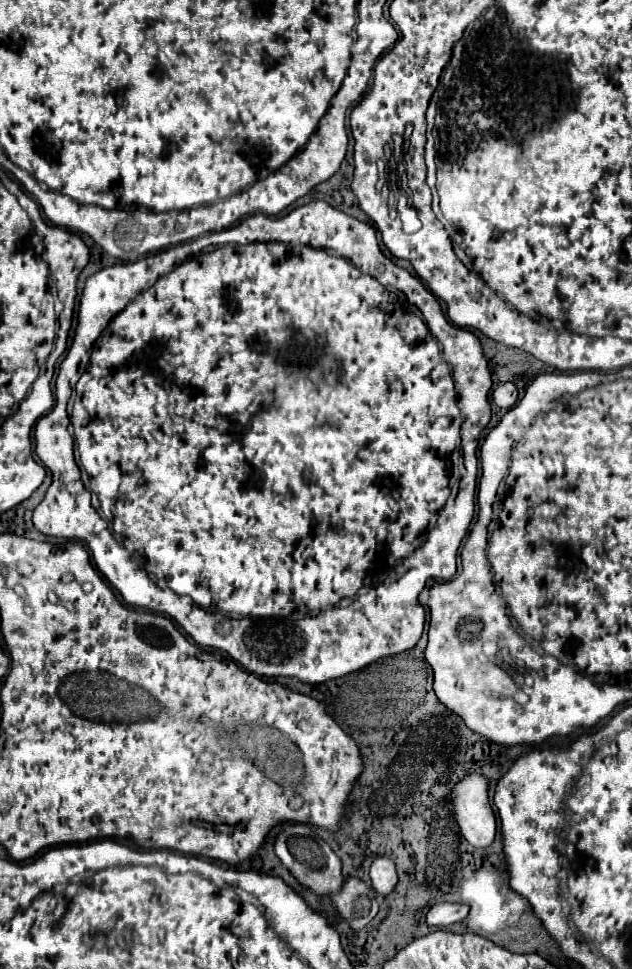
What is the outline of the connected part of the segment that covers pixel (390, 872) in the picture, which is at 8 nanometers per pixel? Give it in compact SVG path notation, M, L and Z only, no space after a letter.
M375 858L371 864L371 886L377 894L387 896L397 886L397 870L389 858Z

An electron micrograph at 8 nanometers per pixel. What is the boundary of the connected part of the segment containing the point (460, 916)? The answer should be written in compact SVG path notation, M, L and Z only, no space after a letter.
M447 902L433 904L427 912L427 924L435 928L445 928L449 924L465 920L467 914L469 914L467 904L447 904Z

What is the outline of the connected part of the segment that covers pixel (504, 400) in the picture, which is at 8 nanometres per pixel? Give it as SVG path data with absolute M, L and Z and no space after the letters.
M513 382L501 384L493 390L493 402L501 408L511 408L517 402L517 388Z

